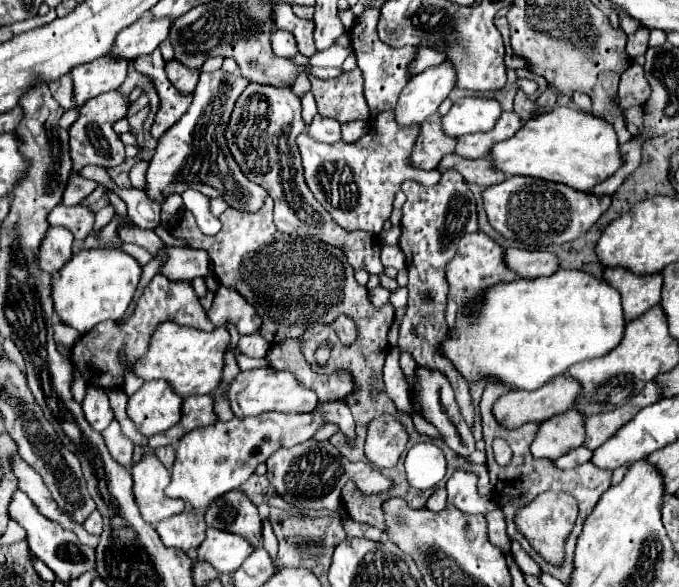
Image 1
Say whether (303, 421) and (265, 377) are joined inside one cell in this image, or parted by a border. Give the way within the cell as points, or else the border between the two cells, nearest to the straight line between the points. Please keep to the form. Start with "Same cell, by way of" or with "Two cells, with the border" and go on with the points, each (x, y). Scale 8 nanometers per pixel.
Two cells, with the border (235, 417), (256, 417), (262, 415), (263, 413), (271, 411), (285, 413), (309, 412), (311, 409), (313, 409), (313, 407), (316, 407), (320, 402)

